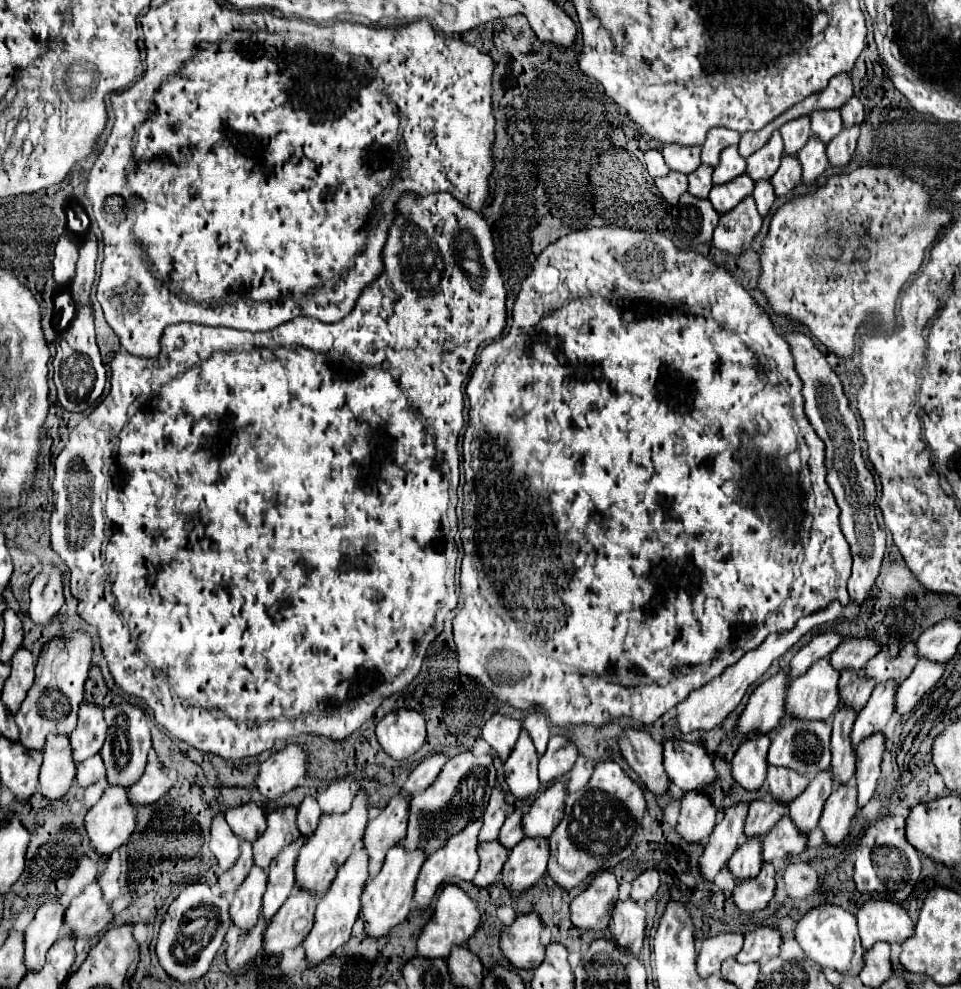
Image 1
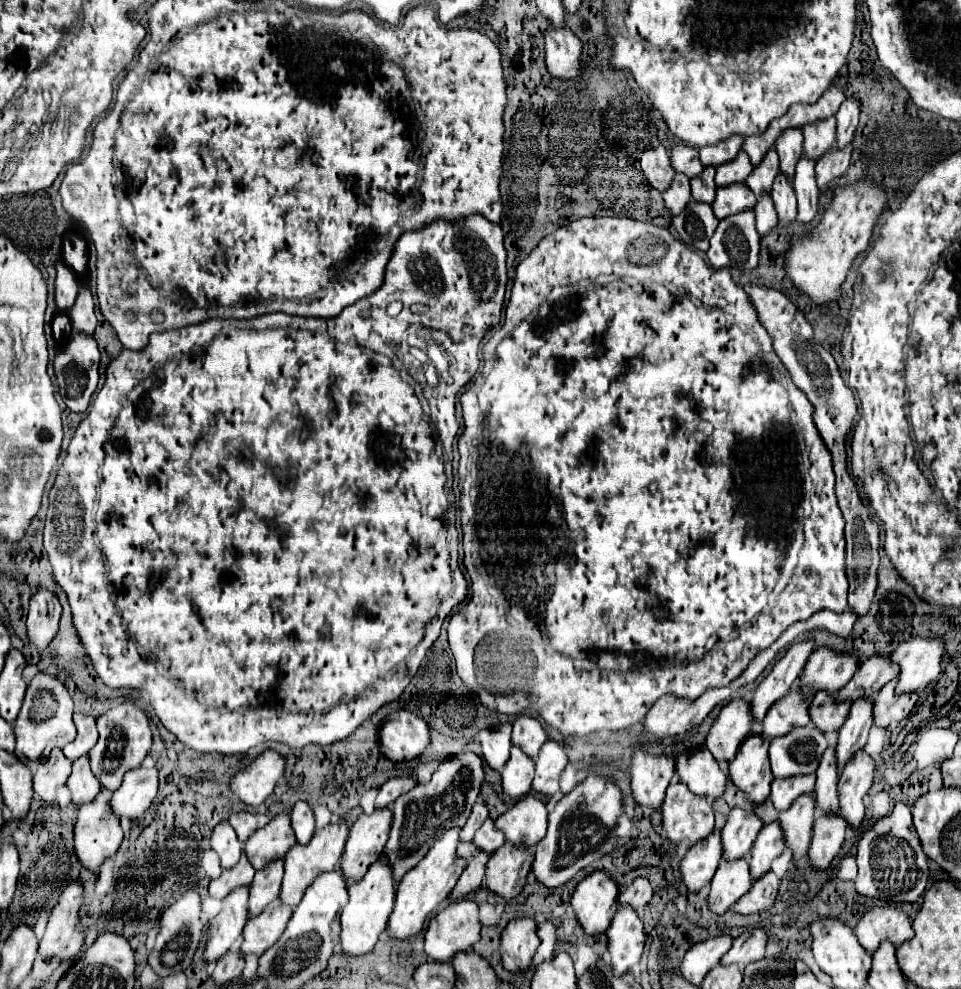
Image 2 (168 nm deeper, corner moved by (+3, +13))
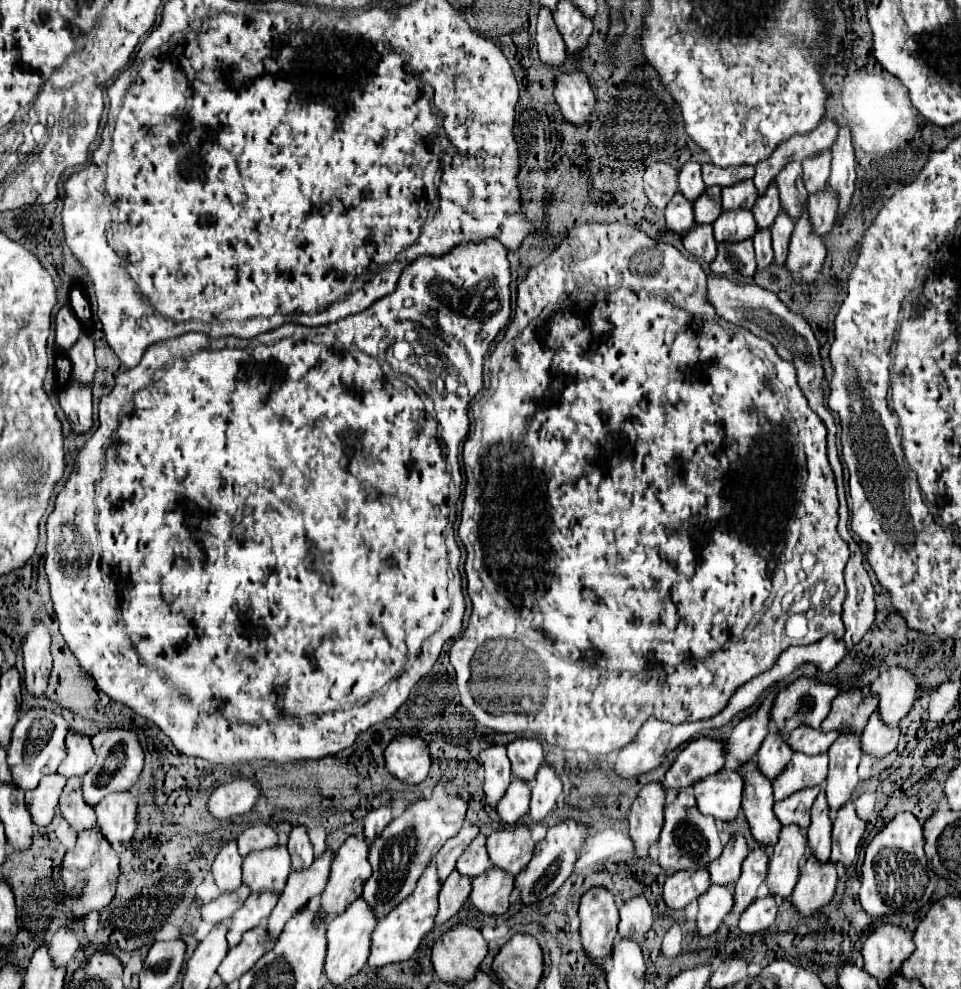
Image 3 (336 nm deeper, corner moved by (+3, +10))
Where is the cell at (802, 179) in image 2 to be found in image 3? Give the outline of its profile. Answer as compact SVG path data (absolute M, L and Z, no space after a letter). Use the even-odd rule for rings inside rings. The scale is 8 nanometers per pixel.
M804 207L802 215L796 219L794 225L786 267L792 271L796 279L810 283L820 275L824 257L826 257L826 247L820 235L812 227L808 207Z

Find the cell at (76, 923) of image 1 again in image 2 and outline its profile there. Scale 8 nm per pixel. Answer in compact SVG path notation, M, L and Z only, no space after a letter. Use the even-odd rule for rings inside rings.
M72 882L64 890L60 902L54 906L50 920L46 924L44 938L40 940L40 948L38 948L38 956L42 960L76 960L78 958L80 948L82 948L82 940L84 940L84 932L80 932L76 926L80 904L82 904L82 892L84 892L84 886L80 882Z

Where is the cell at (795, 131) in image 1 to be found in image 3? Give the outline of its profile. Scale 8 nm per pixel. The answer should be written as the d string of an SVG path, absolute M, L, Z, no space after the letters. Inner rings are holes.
M798 161L784 165L784 169L776 177L776 185L780 191L782 207L788 207L788 213L792 215L792 219L796 219L808 197L808 191L802 183L802 165Z

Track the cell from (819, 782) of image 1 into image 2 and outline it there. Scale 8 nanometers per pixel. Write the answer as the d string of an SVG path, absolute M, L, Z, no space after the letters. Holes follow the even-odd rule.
M812 794L800 796L792 808L780 812L780 826L784 832L786 848L792 850L792 860L798 862L802 856L808 854L810 838L812 838L812 824L814 824L816 804Z

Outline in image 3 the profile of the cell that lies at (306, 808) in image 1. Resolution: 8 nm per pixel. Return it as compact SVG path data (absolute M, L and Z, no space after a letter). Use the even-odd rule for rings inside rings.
M304 825L292 827L290 839L288 839L288 851L292 857L292 869L310 867L310 863L314 859L314 849L312 849L312 843L308 839Z

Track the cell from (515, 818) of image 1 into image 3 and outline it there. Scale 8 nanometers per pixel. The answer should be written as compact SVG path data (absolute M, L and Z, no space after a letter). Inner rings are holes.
M478 835L462 853L462 857L456 863L456 869L460 871L460 875L470 875L470 877L478 877L482 875L488 867L490 867L490 859L486 853L486 837Z

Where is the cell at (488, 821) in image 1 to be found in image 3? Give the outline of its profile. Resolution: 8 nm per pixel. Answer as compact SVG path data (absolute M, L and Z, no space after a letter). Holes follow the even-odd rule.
M466 823L456 837L452 837L452 839L448 839L444 843L444 847L436 855L436 863L438 863L438 871L440 871L440 881L444 881L452 873L452 869L456 867L458 857L476 839L476 835L478 835L478 825Z

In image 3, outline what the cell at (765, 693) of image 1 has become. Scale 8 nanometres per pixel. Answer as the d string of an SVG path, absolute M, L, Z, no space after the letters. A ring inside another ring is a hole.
M700 737L696 741L690 741L686 749L676 757L662 783L666 789L686 789L694 781L720 771L724 767L724 761L726 741Z

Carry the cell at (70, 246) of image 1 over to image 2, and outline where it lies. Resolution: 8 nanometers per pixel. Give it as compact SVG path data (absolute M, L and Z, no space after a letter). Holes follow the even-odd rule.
M58 262L56 270L58 270L58 276L56 276L56 306L58 306L58 312L68 312L72 308L72 304L76 302L76 292L80 288L80 282L76 282L78 278L64 264Z

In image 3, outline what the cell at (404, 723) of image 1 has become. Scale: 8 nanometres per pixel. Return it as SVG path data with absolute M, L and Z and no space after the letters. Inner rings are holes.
M404 733L396 735L388 743L384 757L386 757L386 769L394 777L410 785L424 781L432 763L428 743L422 737L404 735Z

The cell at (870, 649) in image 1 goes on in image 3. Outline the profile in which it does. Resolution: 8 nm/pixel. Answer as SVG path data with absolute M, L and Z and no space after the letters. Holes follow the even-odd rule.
M800 677L778 691L772 709L772 721L784 733L792 733L800 723L820 727L830 713L830 703L840 693L832 683L822 683L816 677Z

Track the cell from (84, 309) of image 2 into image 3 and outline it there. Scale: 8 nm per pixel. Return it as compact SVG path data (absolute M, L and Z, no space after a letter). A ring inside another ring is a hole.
M84 329L78 341L70 347L68 357L72 361L72 375L82 383L92 381L96 371L96 357L94 357L94 337L90 329Z

